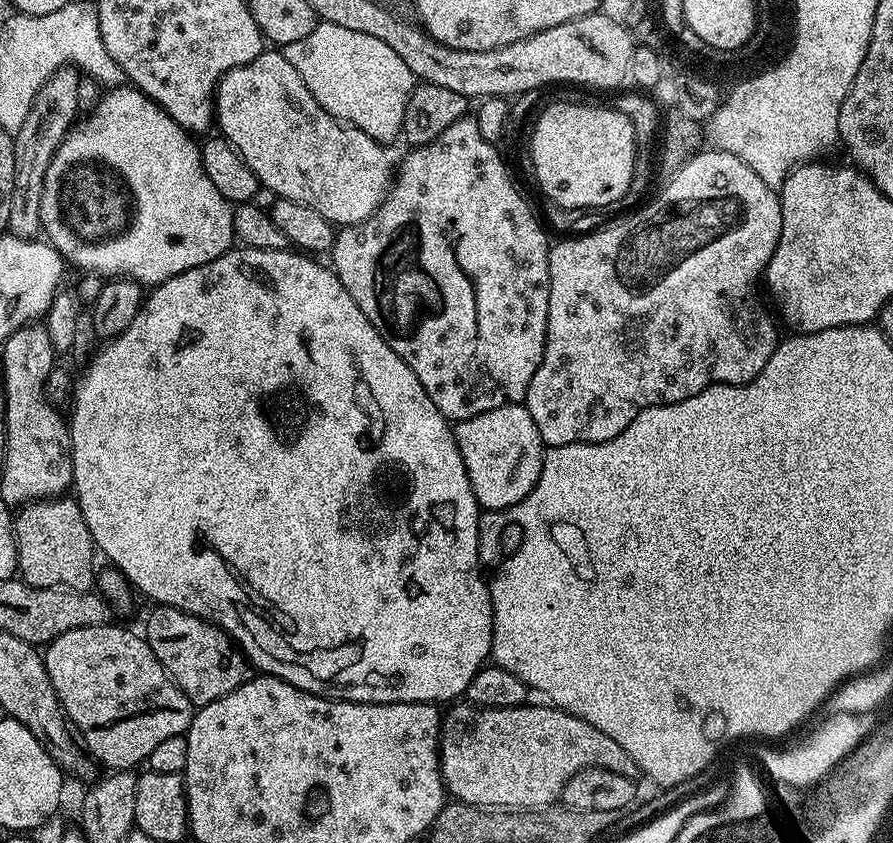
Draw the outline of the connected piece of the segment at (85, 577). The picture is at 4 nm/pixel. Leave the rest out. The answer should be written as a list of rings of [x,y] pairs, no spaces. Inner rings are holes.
[[[65,494],[25,504],[15,513],[16,562],[19,575],[39,588],[73,588],[87,592],[94,584],[92,535],[82,518],[80,505]]]

